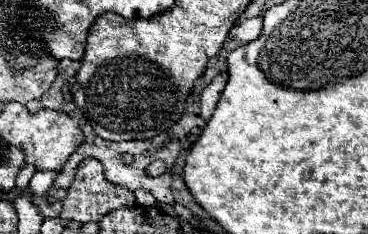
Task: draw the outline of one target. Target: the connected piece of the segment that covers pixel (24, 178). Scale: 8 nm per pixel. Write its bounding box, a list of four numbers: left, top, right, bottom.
[16,165,36,191]

